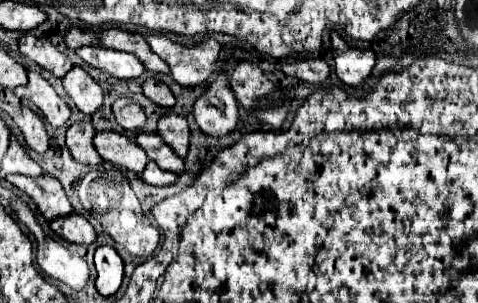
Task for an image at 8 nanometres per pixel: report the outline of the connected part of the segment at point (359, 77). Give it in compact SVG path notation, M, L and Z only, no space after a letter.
M335 31L331 33L331 49L335 59L335 73L345 85L359 87L369 79L377 63L373 51L349 47L347 41L343 41Z

